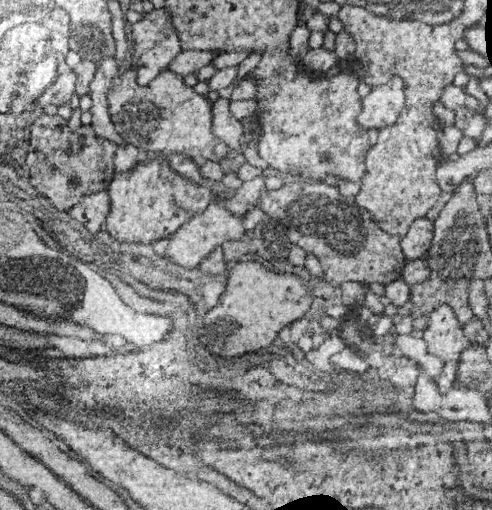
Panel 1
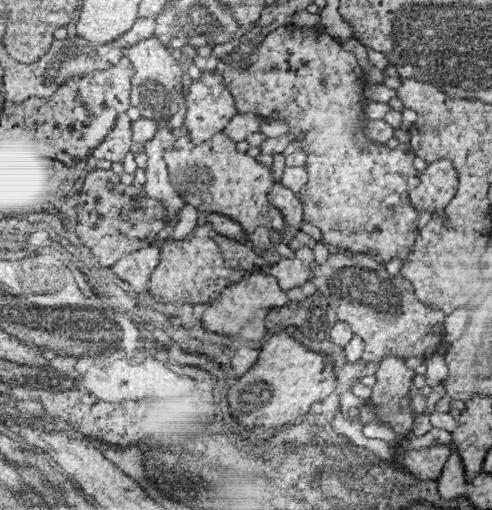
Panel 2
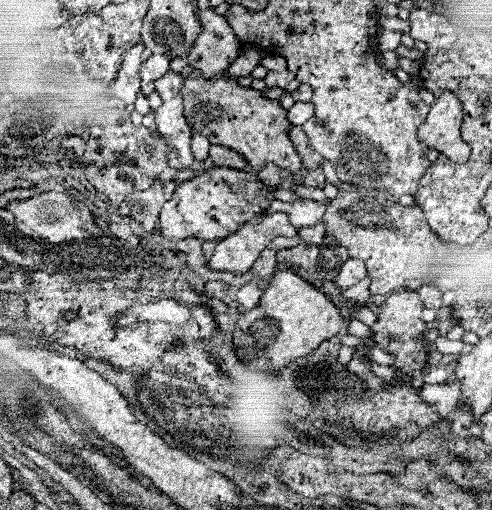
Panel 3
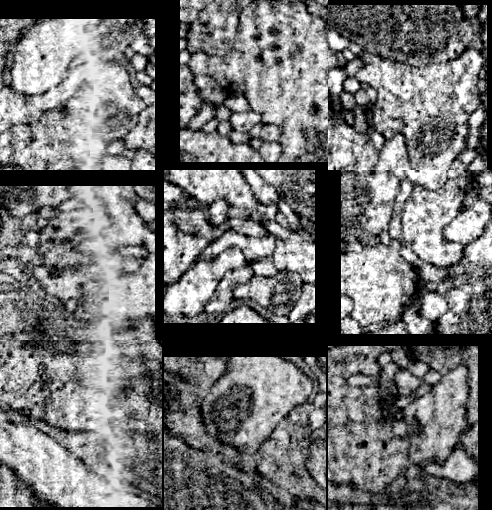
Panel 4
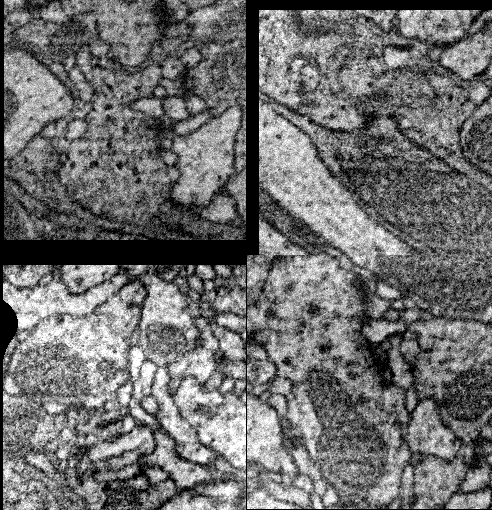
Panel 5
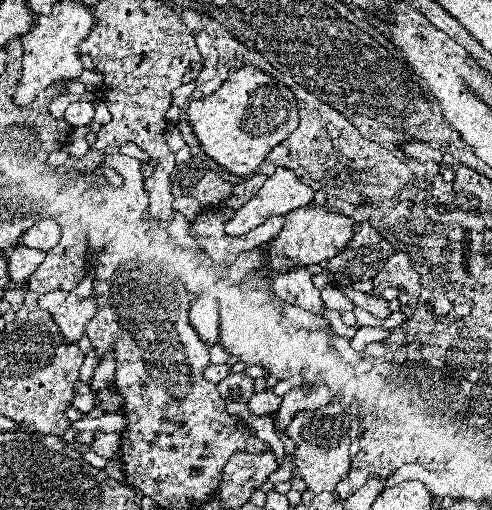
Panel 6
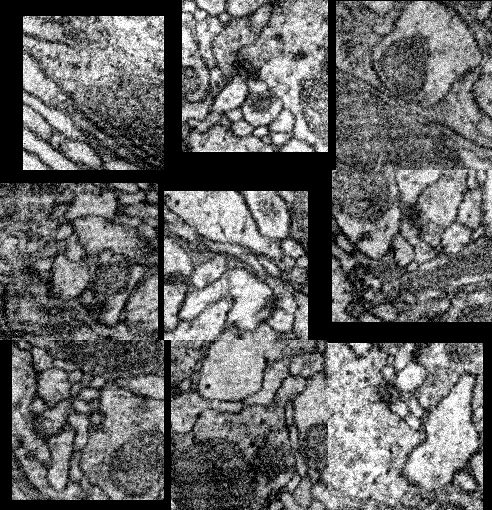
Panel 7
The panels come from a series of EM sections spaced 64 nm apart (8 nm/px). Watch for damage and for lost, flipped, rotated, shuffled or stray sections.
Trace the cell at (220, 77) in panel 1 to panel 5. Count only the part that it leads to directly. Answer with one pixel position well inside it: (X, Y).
(256, 372)

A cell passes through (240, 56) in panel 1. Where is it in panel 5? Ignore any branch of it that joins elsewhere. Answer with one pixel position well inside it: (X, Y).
(253, 351)

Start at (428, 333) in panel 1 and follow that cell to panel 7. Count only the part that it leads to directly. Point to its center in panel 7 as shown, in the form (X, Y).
(451, 440)

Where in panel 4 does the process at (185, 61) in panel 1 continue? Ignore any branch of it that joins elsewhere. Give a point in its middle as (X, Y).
(209, 111)

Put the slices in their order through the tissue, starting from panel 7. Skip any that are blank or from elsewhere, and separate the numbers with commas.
7, 6, 5, 4, 3, 2, 1

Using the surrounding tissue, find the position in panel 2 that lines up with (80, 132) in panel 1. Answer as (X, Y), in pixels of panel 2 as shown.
(134, 183)

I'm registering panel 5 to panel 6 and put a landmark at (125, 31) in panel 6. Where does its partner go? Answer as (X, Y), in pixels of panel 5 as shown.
(130, 190)

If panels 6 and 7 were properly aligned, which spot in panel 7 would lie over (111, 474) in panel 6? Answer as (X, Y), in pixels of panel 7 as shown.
(41, 352)

